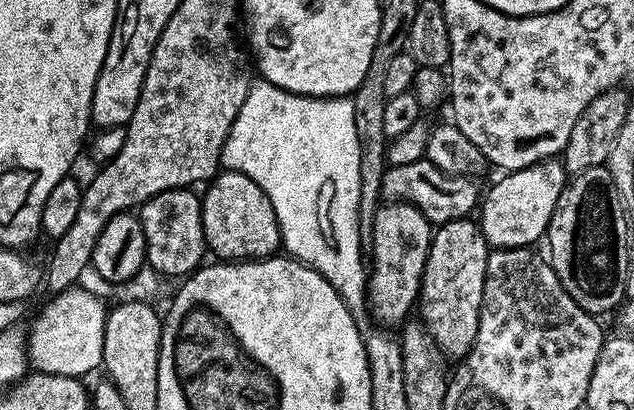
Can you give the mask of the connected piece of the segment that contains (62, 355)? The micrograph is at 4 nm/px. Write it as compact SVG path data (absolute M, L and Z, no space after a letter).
M78 286L69 287L65 292L58 292L52 297L53 301L33 320L33 325L27 328L28 363L36 371L55 374L56 376L75 376L85 378L88 372L102 367L103 330L107 315L107 304L104 299L88 293Z

